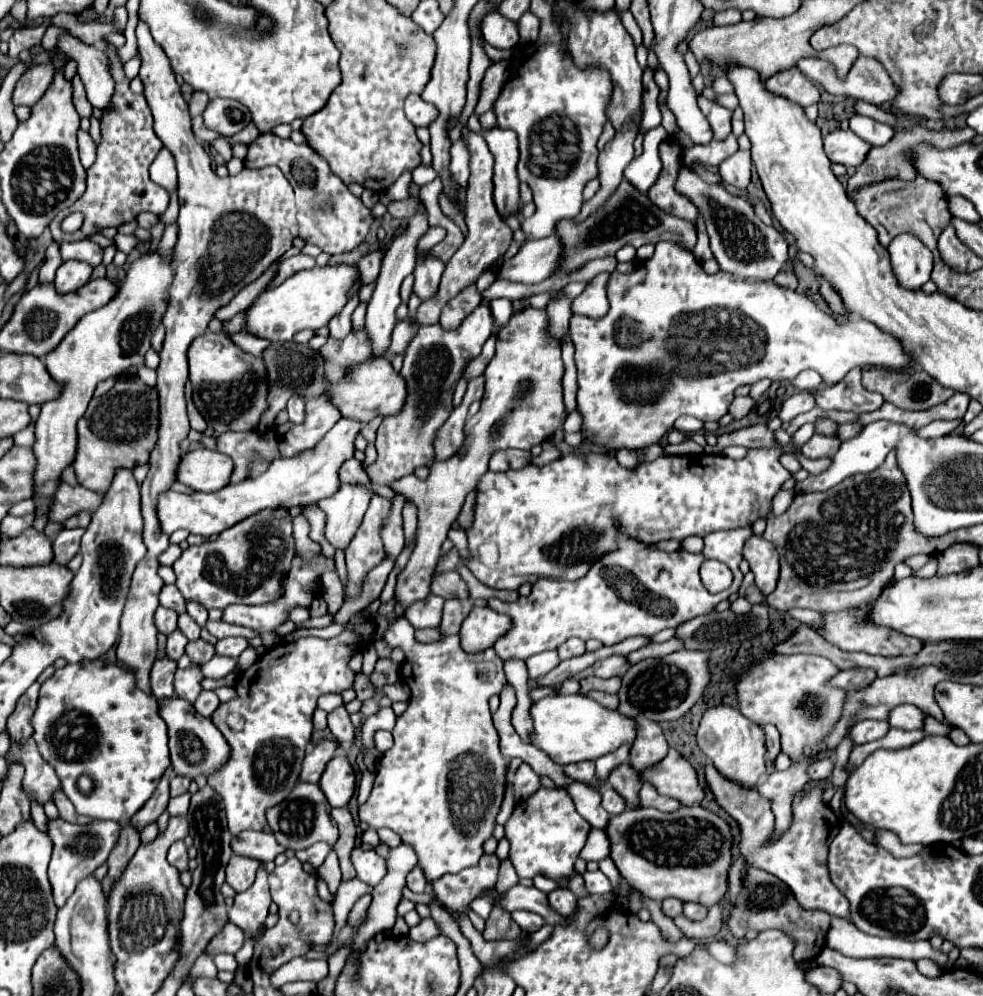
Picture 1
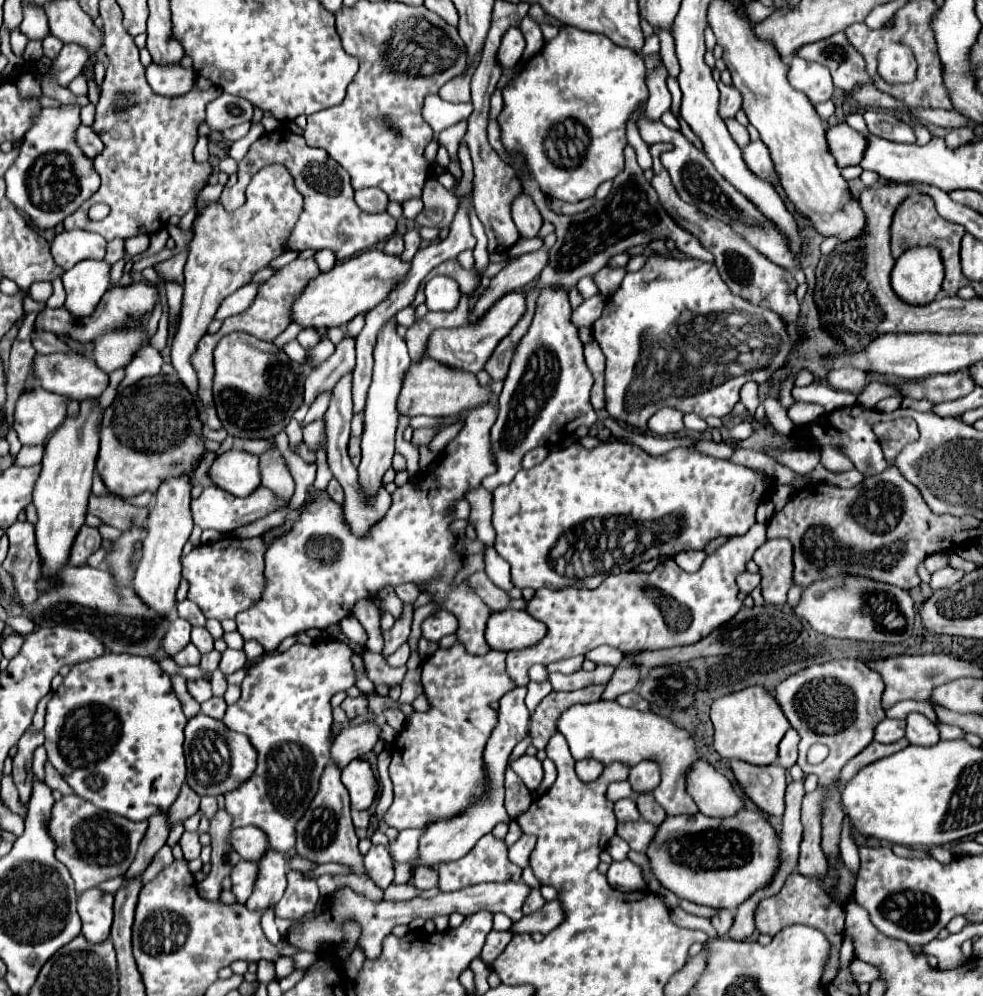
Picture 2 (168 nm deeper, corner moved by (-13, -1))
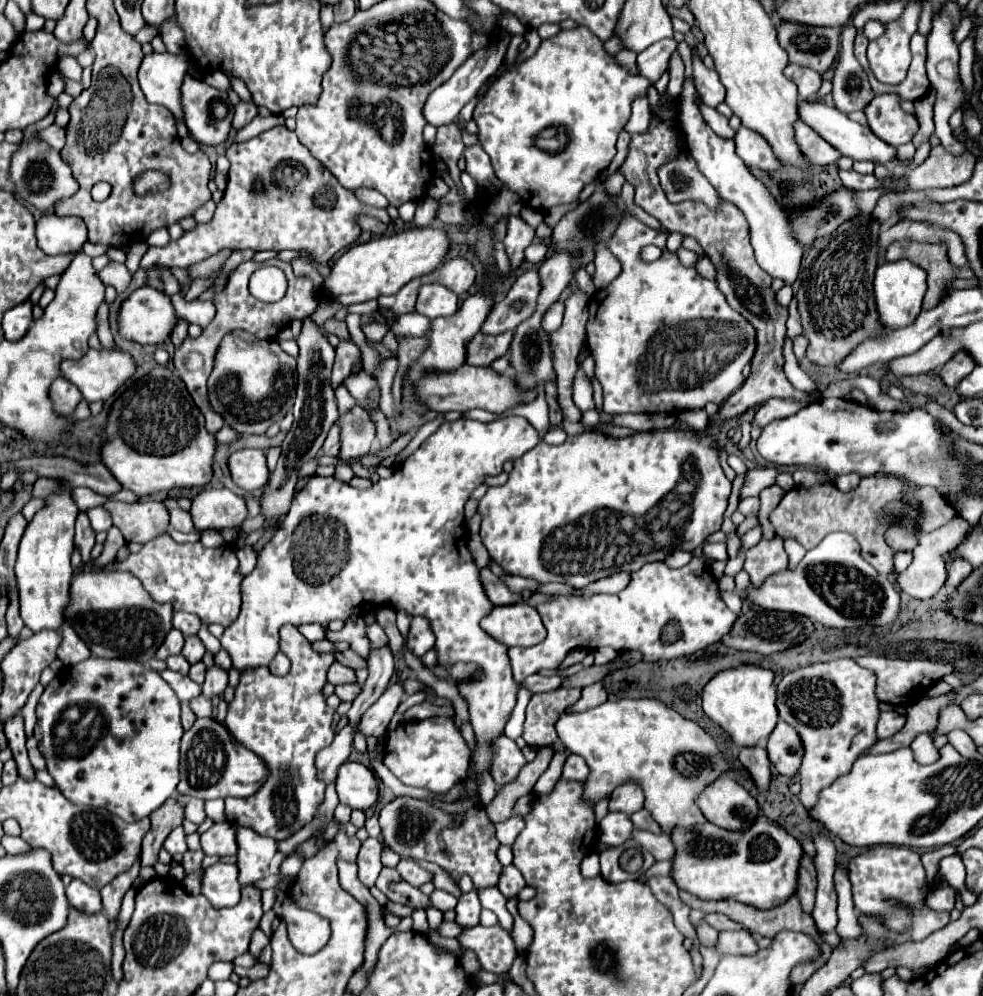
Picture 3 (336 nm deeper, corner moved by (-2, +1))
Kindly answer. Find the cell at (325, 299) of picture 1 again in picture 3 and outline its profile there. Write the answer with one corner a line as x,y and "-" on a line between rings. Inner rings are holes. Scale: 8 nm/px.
406,228
392,236
372,238
364,244
352,246
342,254
330,276
324,280
324,294
330,300
338,300
344,306
366,302
382,294
396,294
404,284
424,274
434,272
450,250
448,232
442,228

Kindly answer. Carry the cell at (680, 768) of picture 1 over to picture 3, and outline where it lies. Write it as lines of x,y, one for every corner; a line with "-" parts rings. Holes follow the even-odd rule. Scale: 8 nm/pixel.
722,776
722,780
716,780
716,784
710,784
700,800
700,810
702,814
716,826
724,830
748,830
752,816
760,814
760,808
756,800
730,776
-
736,808
748,808
748,818
746,822
734,818

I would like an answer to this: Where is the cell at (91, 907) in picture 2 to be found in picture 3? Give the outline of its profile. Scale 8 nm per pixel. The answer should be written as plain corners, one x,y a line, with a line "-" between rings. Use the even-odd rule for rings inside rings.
72,880
66,886
66,898
74,908
80,908
84,912
100,912
102,910
100,890
84,884
82,880

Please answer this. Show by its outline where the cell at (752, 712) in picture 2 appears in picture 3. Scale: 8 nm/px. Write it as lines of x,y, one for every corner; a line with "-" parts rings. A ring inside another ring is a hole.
740,664
736,668
722,670
704,686
702,708
710,720
720,724
722,730
730,734
734,744
762,744
768,740
770,732
778,722
774,672
754,664

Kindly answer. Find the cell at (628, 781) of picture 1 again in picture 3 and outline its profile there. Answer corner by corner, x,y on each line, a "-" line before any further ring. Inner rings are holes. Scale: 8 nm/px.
640,810
632,816
632,822
634,822
634,828
636,830
648,830
648,832
654,832
654,834
660,834
662,828
652,820
652,816
646,812
646,810

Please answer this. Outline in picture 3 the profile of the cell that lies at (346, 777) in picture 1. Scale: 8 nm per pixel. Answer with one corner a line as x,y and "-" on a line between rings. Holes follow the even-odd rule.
344,762
340,766
336,790
340,802
356,810
368,810
378,800
376,776
360,762

